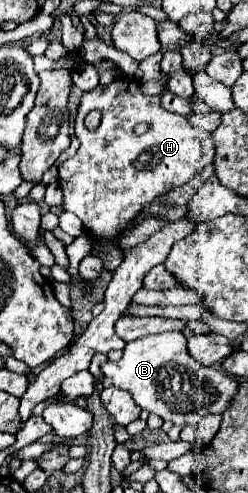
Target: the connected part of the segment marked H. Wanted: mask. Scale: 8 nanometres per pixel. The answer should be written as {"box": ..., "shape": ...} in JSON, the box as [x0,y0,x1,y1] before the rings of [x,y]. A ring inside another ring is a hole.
{"box":[59,75,215,235],"shape":[[[129,75],[117,77],[105,87],[97,85],[95,89],[85,91],[81,95],[77,117],[75,117],[75,135],[79,137],[81,147],[69,161],[63,161],[59,165],[59,171],[61,171],[59,185],[63,191],[63,207],[65,211],[75,213],[83,221],[85,229],[95,235],[101,235],[101,233],[115,235],[115,231],[127,227],[127,223],[131,223],[147,203],[151,203],[161,193],[187,183],[205,165],[211,165],[215,157],[215,145],[209,133],[195,129],[187,117],[167,111],[161,105],[159,95],[145,95],[137,79]],[[93,109],[99,109],[103,113],[103,119],[95,131],[89,131],[83,125],[83,119]],[[143,121],[147,121],[151,127],[147,133],[137,135],[133,127]]]}

